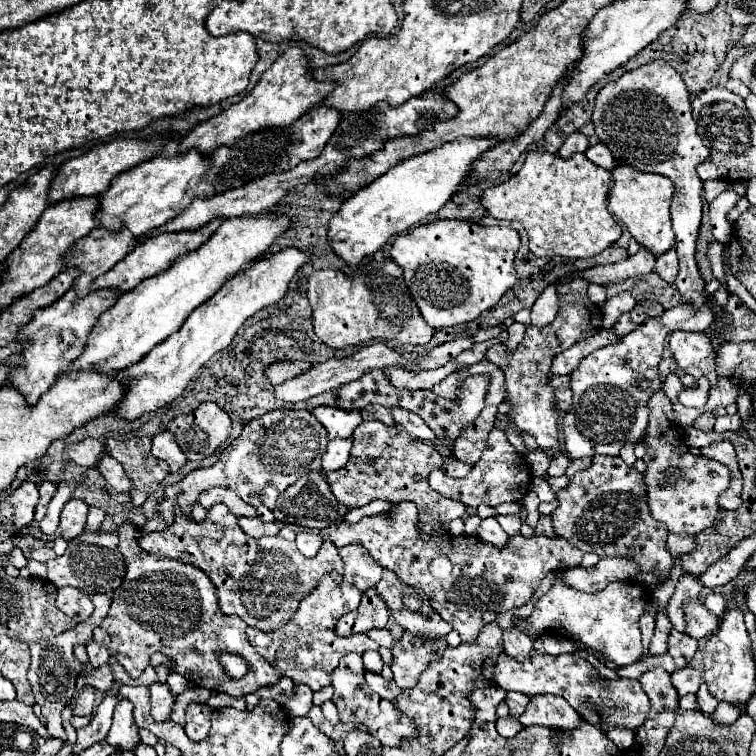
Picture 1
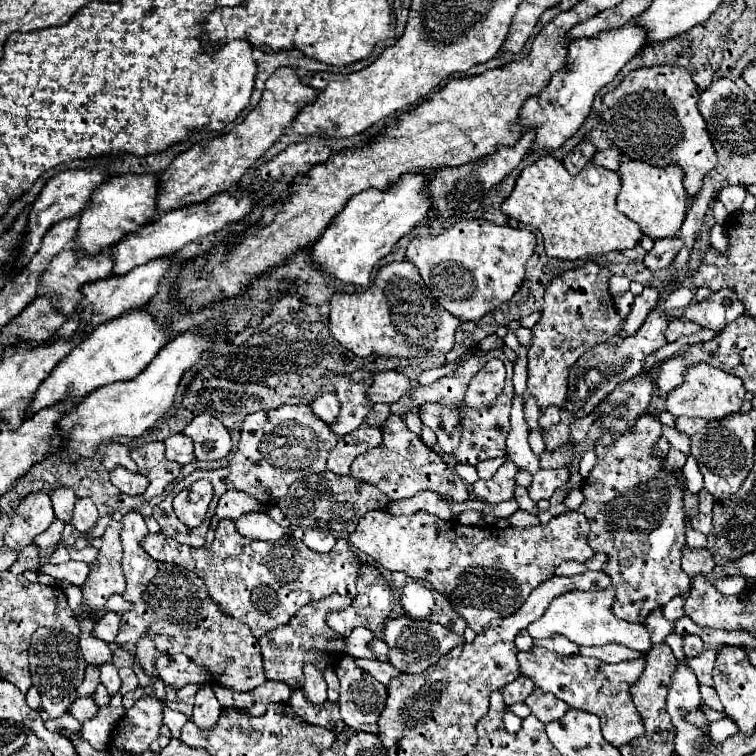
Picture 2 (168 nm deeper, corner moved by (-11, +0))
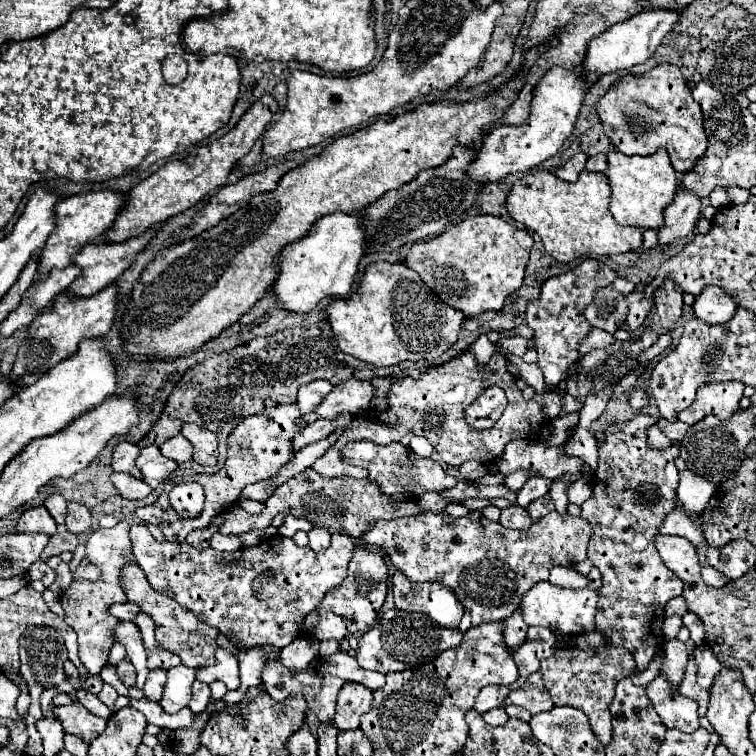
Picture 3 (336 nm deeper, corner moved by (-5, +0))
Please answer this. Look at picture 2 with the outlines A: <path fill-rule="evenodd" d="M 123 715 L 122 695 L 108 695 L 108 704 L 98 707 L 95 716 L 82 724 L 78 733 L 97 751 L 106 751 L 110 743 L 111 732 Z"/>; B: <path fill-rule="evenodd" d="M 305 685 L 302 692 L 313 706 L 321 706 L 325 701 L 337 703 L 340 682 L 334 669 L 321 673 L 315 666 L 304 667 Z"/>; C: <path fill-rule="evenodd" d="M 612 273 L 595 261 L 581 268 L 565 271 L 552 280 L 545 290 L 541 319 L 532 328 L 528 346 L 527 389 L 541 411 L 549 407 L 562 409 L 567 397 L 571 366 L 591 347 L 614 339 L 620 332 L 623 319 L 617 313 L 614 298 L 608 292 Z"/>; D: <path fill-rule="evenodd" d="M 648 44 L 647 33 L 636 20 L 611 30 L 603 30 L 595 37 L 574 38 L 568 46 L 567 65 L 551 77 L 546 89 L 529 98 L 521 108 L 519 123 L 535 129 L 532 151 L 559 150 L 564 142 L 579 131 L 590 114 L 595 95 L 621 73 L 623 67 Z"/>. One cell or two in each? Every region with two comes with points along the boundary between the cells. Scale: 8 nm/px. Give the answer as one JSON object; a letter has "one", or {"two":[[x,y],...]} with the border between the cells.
{"A":"one","B":{"two":[[324,673],[323,677],[327,688],[328,700]]},"C":"one","D":"one"}

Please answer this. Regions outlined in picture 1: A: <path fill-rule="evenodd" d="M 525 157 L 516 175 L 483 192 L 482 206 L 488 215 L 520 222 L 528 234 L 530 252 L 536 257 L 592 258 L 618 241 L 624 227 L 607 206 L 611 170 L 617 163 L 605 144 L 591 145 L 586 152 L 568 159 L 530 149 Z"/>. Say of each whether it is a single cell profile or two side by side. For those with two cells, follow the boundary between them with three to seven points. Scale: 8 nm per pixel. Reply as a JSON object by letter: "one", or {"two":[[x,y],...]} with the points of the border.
{"A":{"two":[[582,153],[593,163],[610,171]]}}

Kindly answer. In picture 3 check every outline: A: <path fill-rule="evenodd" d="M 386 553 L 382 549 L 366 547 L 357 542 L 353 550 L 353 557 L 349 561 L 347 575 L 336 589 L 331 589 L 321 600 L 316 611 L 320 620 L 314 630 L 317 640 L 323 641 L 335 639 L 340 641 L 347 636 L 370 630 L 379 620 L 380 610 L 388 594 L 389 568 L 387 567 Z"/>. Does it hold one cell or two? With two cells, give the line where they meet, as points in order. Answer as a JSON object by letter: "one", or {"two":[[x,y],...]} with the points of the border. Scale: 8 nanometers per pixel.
{"A":"one"}

